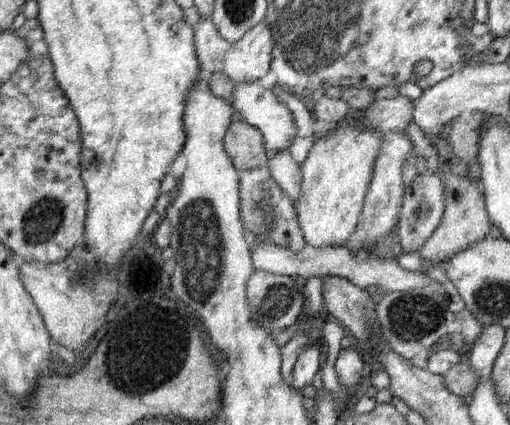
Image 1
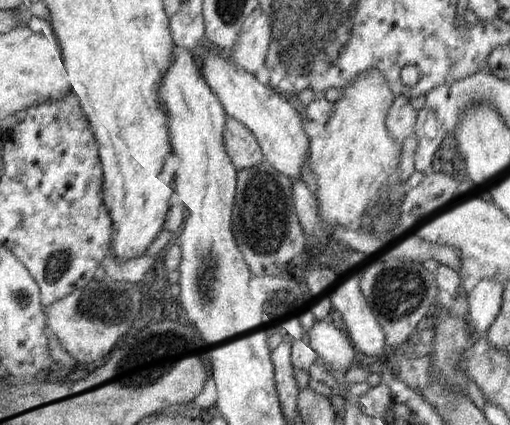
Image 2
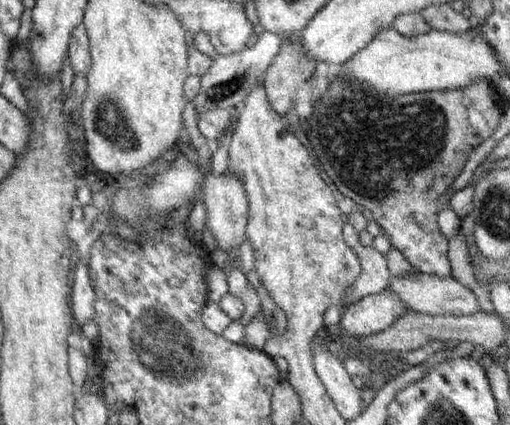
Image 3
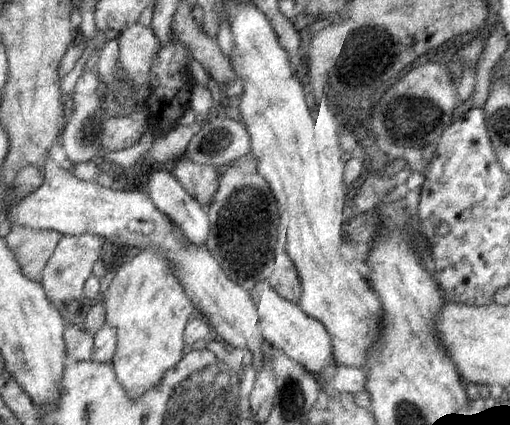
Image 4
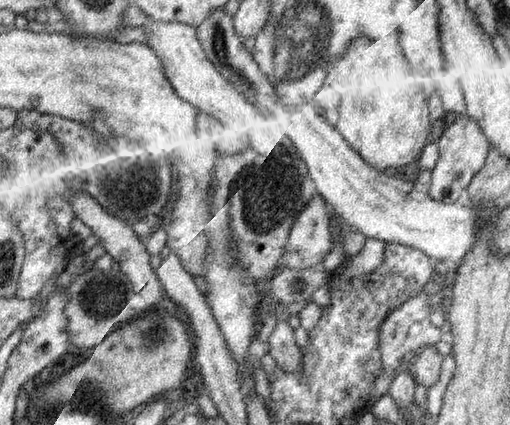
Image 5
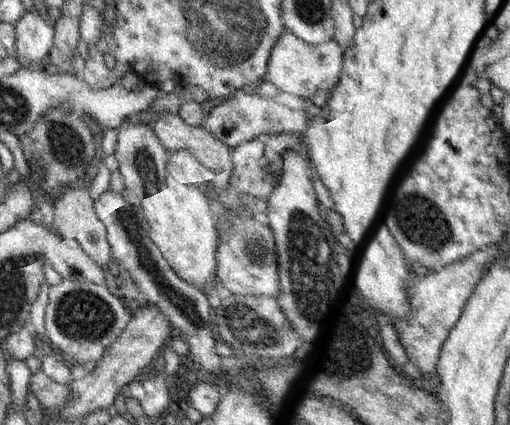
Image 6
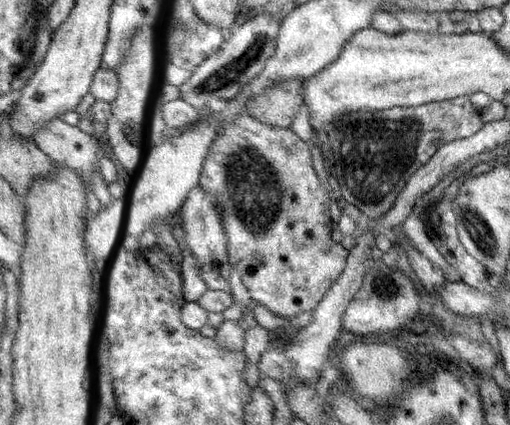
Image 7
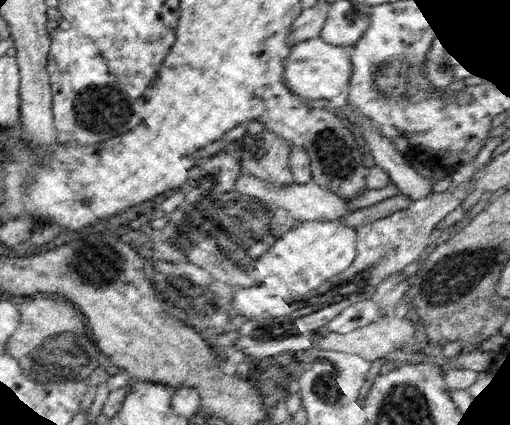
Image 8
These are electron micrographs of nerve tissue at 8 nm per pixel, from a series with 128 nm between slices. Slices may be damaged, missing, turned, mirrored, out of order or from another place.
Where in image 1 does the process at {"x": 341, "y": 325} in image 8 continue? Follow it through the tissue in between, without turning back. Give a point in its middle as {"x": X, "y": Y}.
{"x": 423, "y": 208}

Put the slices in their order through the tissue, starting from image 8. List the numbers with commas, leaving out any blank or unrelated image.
8, 6, 1, 2, 4, 5, 7, 3

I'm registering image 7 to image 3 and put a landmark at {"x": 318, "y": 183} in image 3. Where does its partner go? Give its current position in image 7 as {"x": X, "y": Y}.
{"x": 321, "y": 186}

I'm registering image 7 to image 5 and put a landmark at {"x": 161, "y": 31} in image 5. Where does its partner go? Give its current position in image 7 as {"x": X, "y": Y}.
{"x": 326, "y": 14}

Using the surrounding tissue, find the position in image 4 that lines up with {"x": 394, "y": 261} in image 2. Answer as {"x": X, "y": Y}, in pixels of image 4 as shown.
{"x": 93, "y": 162}

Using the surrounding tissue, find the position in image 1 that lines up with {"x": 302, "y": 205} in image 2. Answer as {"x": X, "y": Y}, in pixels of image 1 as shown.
{"x": 301, "y": 197}

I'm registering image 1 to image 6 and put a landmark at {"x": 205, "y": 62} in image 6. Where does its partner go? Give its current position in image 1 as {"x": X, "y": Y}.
{"x": 325, "y": 63}

